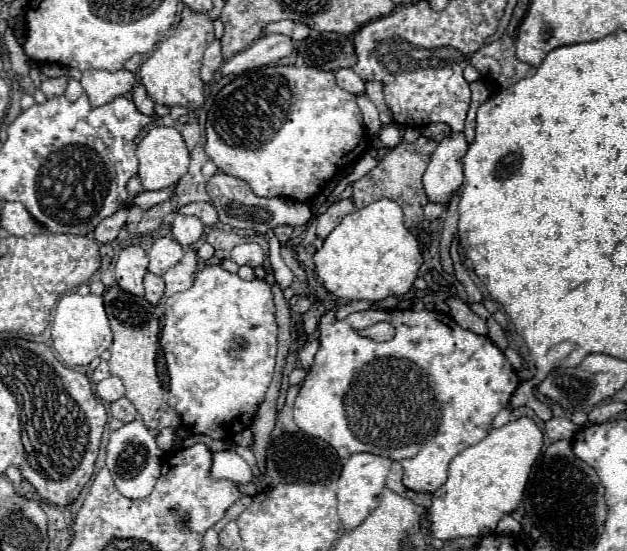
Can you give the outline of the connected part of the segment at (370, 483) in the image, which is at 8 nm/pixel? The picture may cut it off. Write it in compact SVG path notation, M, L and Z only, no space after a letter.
M355 453L349 457L349 461L343 465L341 477L337 481L337 501L339 501L339 519L347 531L361 525L367 515L377 507L381 499L381 491L385 487L385 479L391 469L391 459L371 455L371 453Z

